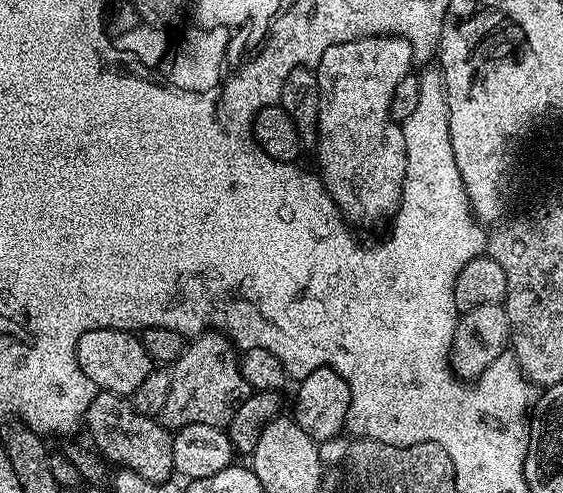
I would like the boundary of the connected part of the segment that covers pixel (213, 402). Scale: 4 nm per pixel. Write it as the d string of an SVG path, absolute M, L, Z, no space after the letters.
M213 330L193 337L187 343L181 358L174 361L169 374L172 390L168 390L168 402L164 402L160 423L171 430L193 424L225 429L232 414L240 410L240 406L252 392L242 373L239 353L230 343L230 337Z

